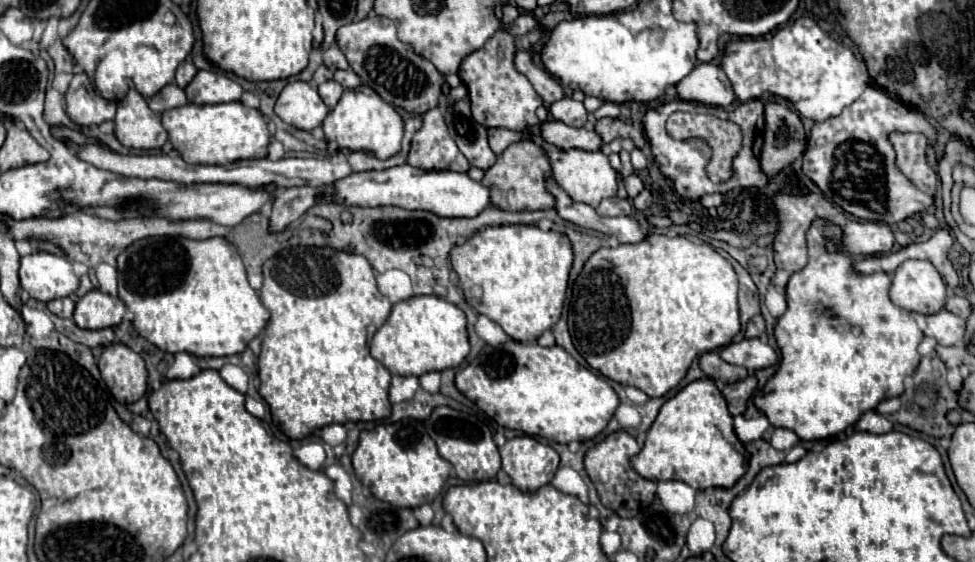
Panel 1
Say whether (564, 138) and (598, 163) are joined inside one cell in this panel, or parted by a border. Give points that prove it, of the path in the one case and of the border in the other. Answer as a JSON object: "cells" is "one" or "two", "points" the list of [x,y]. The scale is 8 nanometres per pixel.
{"cells":"two","points":[[538,133],[547,144],[559,148],[559,150],[580,148],[581,150],[594,152],[601,149]]}

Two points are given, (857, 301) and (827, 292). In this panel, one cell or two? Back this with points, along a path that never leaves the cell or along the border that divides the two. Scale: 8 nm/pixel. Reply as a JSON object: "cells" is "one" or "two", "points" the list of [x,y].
{"cells":"one","points":[[855,311]]}

